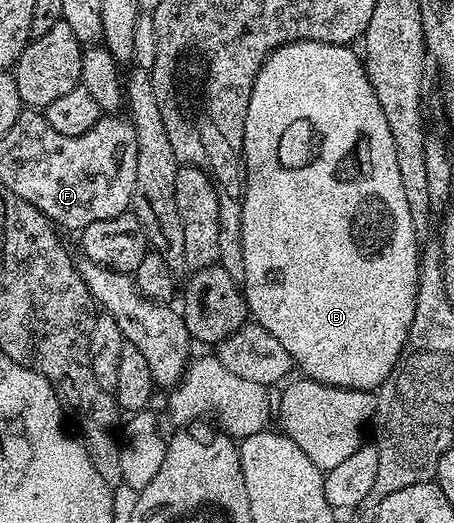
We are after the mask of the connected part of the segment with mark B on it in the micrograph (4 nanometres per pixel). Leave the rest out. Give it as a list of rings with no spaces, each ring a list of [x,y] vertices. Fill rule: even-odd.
[[[301,39],[272,51],[259,69],[259,77],[255,77],[251,101],[247,105],[247,121],[243,125],[243,294],[250,316],[267,329],[271,337],[278,339],[279,345],[287,349],[294,364],[302,367],[308,378],[332,387],[373,391],[380,388],[391,369],[395,369],[411,329],[411,317],[415,317],[419,241],[415,237],[415,225],[411,225],[411,209],[407,209],[407,196],[403,194],[399,178],[399,161],[395,157],[395,140],[391,138],[387,117],[383,117],[383,105],[379,105],[379,97],[375,97],[362,56],[353,50],[349,45]]]

